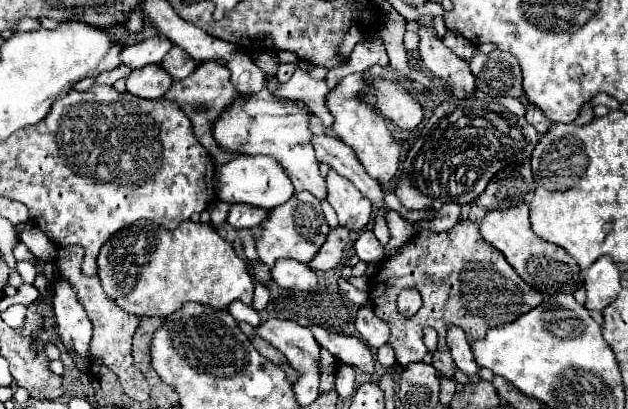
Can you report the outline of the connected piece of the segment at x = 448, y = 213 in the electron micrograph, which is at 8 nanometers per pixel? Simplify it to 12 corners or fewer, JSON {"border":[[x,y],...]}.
{"border":[[460,204],[442,206],[430,224],[422,228],[436,232],[450,230],[460,218]]}

